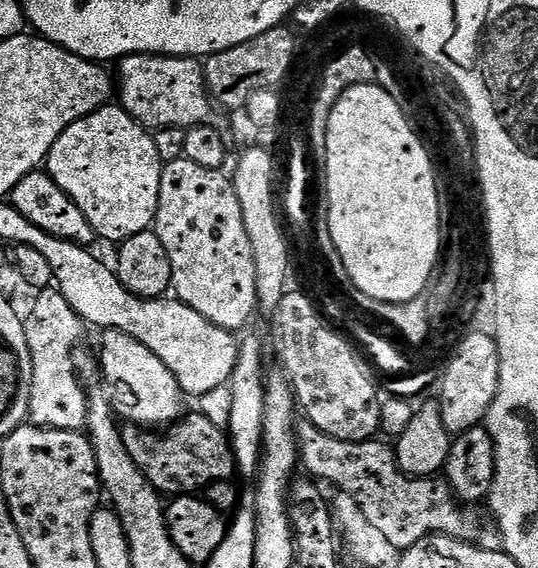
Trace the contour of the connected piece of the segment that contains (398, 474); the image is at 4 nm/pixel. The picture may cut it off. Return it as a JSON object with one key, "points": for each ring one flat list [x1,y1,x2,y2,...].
{"points":[[304,420,298,426,298,454,303,469,305,466,313,479,329,482,337,491,349,493,366,520,370,520,396,549,409,550,430,534,445,534,447,538,475,543,476,529,480,526,472,511,475,509,462,504,443,477,405,474,396,463,395,449,380,441,343,442,326,436,313,422]]}

